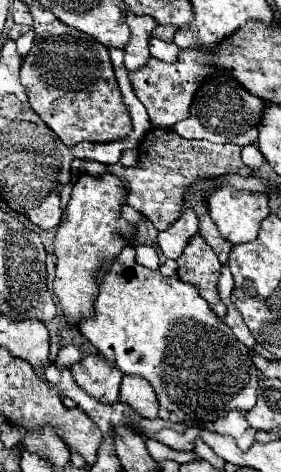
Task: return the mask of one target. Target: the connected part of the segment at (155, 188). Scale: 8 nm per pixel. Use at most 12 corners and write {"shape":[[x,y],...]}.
{"shape":[[150,129],[126,169],[128,205],[158,231],[194,207],[200,235],[228,263],[198,179],[244,175],[240,147]]}

